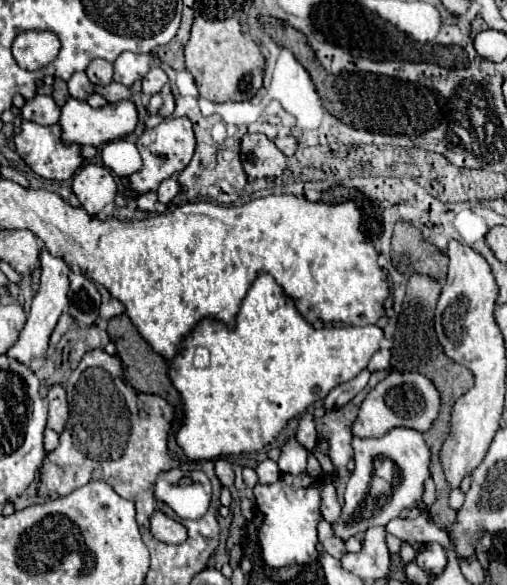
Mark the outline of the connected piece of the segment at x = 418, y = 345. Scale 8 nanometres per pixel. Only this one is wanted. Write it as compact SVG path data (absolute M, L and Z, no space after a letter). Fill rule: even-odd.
M412 274L408 280L408 288L406 288L406 298L402 304L402 312L398 316L398 326L396 326L396 334L394 334L394 348L392 348L392 370L414 370L420 372L424 376L428 376L436 388L440 390L442 396L442 410L438 420L434 422L434 426L424 434L426 444L432 450L432 462L430 462L430 474L432 480L436 484L436 502L428 508L428 514L432 518L432 522L438 528L450 528L456 520L456 510L452 510L446 504L446 490L450 496L450 484L446 484L446 476L442 472L442 462L440 462L440 448L450 432L450 408L454 406L454 400L458 400L462 394L466 394L472 386L474 386L474 374L464 366L458 364L454 360L450 360L444 352L442 346L438 344L438 338L434 336L434 308L438 302L438 296L442 292L442 282L440 280L430 280L430 276L422 276L422 274Z

